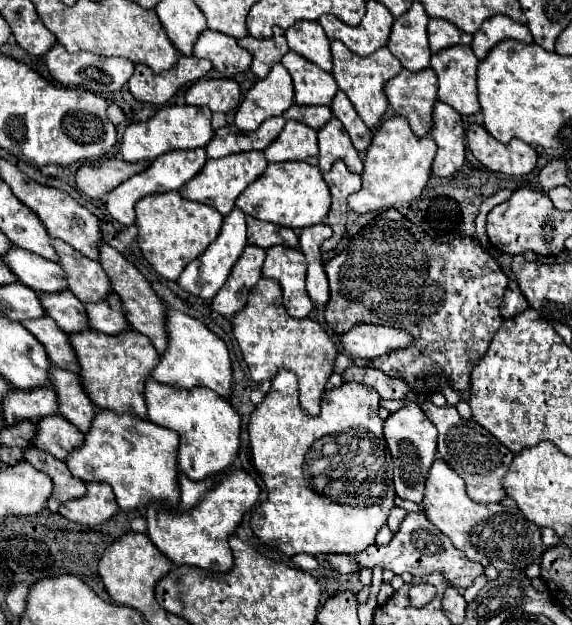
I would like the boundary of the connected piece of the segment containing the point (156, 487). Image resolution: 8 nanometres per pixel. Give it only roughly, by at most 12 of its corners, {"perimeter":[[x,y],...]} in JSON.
{"perimeter":[[98,410],[64,460],[120,510],[178,502],[178,434]]}

